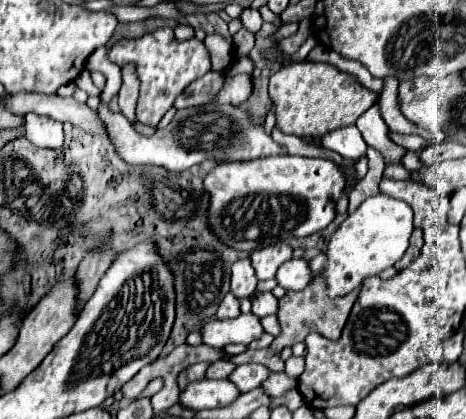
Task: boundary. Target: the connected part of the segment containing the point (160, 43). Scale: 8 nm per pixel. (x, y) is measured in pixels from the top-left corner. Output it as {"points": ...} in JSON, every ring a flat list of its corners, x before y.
{"points":[[161,27,153,33,145,33,143,37,135,37,135,39,125,37,107,51,107,59,119,67,125,67,129,63,135,65,137,77,141,81,135,113,137,119,145,125,157,125,161,117,173,107,175,99,183,93,183,89,191,81,211,71,211,59,203,41,195,37,187,41,177,41,171,27]]}

